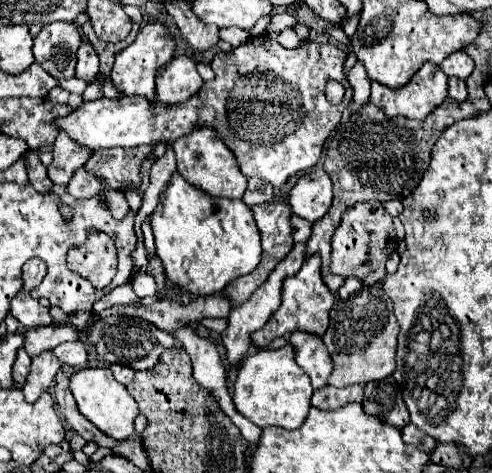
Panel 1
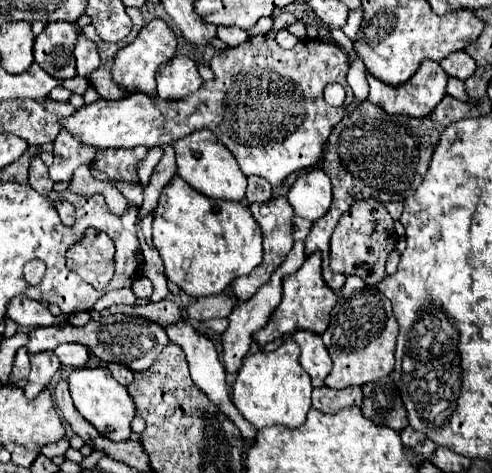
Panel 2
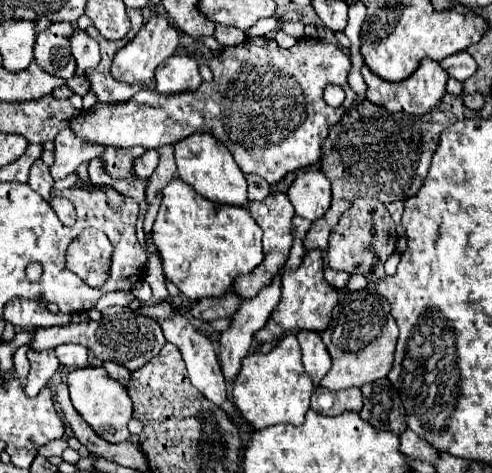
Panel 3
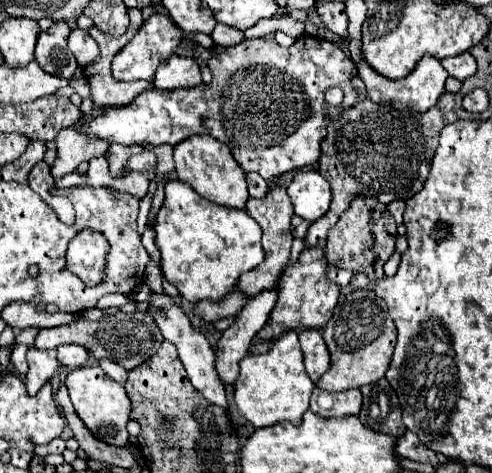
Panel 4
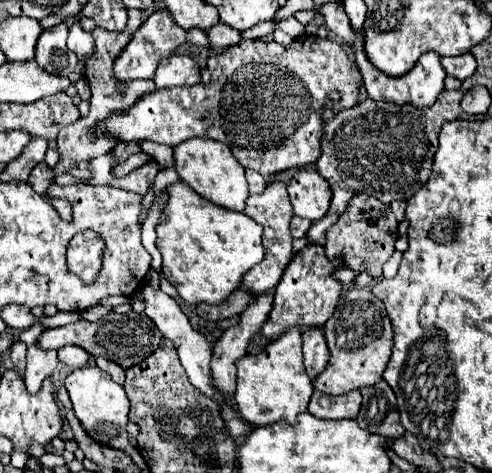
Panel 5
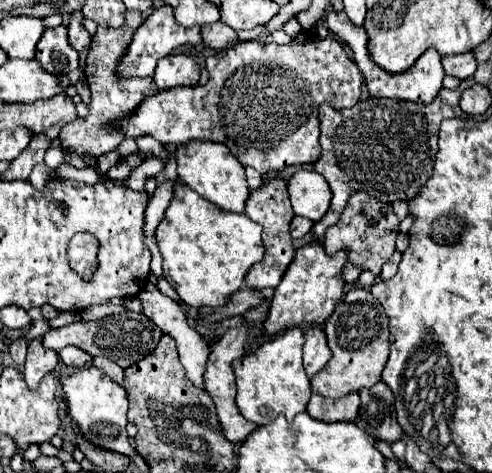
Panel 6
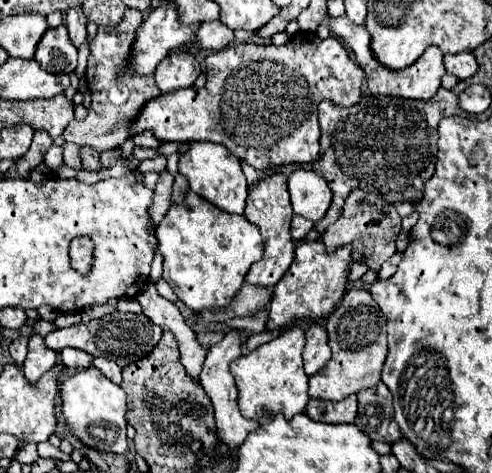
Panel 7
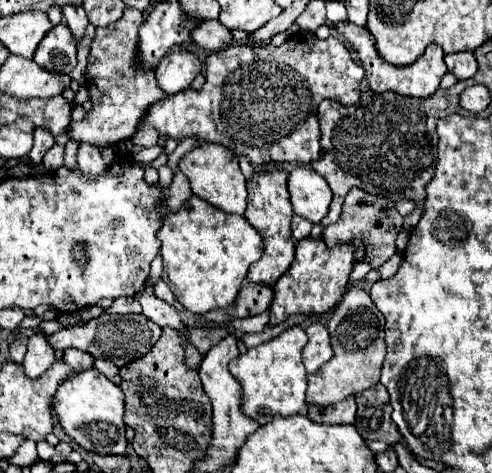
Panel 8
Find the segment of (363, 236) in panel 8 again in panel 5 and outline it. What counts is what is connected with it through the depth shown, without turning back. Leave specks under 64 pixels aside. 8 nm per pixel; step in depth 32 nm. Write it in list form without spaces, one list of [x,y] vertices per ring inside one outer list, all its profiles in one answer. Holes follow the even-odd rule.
[[[356,194],[338,222],[326,232],[326,256],[342,258],[342,266],[354,272],[368,272],[374,280],[382,278],[384,262],[394,254],[394,240],[398,234],[398,222],[390,208],[368,194]]]

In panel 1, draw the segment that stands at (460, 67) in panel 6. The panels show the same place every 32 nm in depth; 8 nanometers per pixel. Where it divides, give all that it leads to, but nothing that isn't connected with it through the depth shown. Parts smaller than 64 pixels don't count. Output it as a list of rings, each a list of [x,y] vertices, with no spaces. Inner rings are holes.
[[[454,52],[450,54],[442,64],[440,64],[442,72],[446,76],[458,76],[458,78],[468,78],[470,72],[474,70],[474,62],[466,52]]]

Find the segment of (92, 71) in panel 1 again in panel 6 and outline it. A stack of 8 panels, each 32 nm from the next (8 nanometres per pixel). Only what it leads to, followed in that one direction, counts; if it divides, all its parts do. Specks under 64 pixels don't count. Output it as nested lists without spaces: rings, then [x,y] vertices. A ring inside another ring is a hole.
[[[74,12],[70,16],[70,22],[68,22],[68,42],[72,44],[72,48],[76,48],[76,52],[90,52],[90,44],[92,44],[92,36],[84,30],[82,26],[82,12]]]

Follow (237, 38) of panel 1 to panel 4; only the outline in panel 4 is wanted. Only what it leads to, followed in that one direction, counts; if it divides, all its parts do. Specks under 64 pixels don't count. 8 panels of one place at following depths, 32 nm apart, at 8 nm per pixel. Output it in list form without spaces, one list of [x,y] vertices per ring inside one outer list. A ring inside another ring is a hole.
[[[216,24],[216,28],[212,30],[210,34],[214,38],[214,42],[218,46],[236,46],[244,40],[244,34],[238,30],[238,28],[232,28],[232,26],[224,26],[224,24]]]

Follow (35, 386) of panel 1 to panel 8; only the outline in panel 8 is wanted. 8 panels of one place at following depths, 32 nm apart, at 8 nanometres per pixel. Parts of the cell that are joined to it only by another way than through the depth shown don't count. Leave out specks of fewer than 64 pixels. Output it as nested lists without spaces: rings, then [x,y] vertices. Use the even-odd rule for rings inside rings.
[[[34,332],[28,340],[28,352],[22,362],[24,372],[30,380],[36,380],[40,374],[44,374],[52,364],[56,362],[56,352],[48,346],[46,336],[40,332]]]

